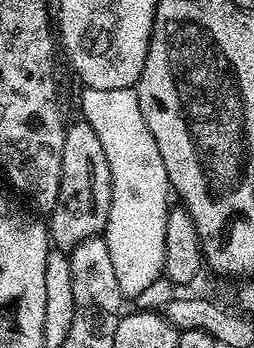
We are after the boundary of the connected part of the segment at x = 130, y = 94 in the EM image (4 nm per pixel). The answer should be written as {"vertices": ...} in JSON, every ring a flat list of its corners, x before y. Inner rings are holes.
{"vertices":[[84,87,79,96,79,108,82,119,93,126,97,138,101,138,101,146,105,150,105,162,109,162,111,175,111,205,105,239,109,246,109,258,113,258,113,270,117,274,117,286,121,286,124,297,136,298,143,290,164,275,165,262,165,230,169,203,167,195,173,189,165,162,161,162,161,150,157,150,157,142,153,134,149,134,149,126,145,126,145,117,141,115,139,93,135,88,121,90,97,90]]}

